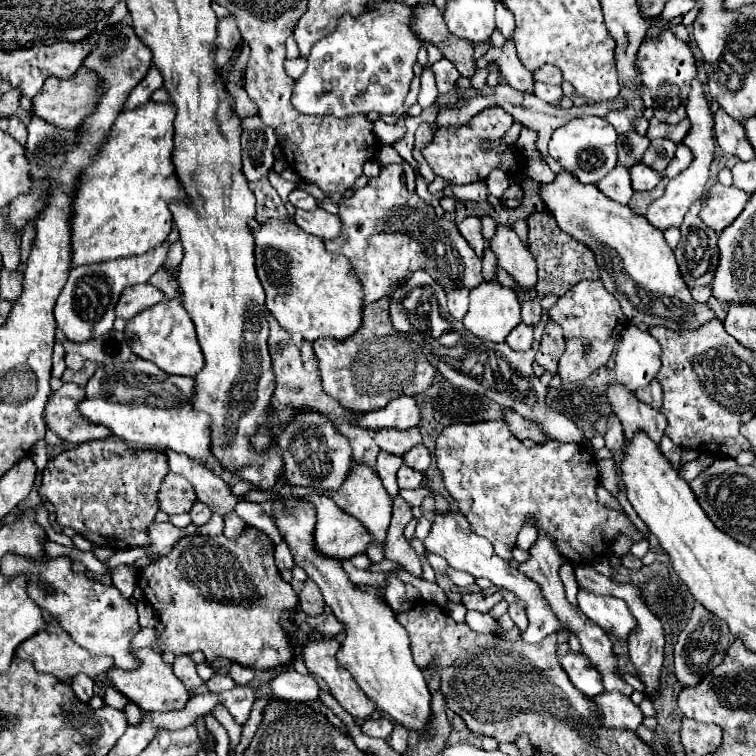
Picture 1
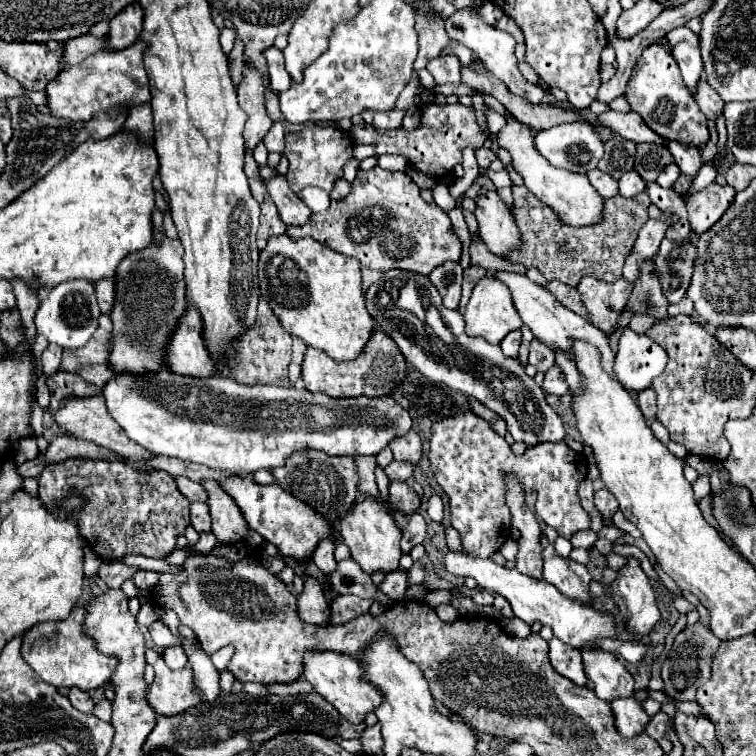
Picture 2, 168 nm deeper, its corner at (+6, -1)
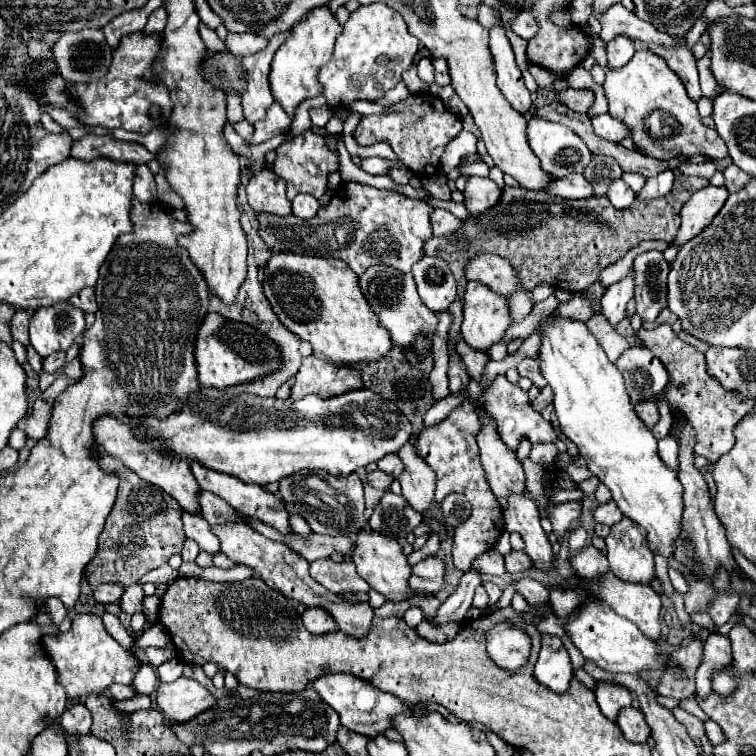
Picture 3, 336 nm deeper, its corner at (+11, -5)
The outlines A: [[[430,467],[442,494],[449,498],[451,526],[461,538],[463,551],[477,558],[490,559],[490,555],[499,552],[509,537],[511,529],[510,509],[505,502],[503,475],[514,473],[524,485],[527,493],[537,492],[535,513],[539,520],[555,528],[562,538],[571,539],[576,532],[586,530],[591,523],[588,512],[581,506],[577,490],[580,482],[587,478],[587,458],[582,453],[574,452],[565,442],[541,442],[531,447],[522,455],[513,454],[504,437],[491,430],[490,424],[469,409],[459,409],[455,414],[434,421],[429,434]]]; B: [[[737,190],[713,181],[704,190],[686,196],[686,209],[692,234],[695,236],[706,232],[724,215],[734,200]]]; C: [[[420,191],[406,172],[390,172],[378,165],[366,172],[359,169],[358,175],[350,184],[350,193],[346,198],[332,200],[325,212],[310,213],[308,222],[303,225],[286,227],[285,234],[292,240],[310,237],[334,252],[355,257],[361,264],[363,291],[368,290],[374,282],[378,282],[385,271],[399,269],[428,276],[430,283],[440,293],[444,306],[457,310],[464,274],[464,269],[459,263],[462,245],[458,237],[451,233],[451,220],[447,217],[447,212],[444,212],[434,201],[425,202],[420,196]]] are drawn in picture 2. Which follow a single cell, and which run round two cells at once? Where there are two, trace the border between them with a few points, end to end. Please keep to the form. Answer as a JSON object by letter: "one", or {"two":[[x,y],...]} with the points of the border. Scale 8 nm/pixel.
{"A":"one","B":"one","C":{"two":[[458,262],[452,260],[442,261],[428,275]]}}

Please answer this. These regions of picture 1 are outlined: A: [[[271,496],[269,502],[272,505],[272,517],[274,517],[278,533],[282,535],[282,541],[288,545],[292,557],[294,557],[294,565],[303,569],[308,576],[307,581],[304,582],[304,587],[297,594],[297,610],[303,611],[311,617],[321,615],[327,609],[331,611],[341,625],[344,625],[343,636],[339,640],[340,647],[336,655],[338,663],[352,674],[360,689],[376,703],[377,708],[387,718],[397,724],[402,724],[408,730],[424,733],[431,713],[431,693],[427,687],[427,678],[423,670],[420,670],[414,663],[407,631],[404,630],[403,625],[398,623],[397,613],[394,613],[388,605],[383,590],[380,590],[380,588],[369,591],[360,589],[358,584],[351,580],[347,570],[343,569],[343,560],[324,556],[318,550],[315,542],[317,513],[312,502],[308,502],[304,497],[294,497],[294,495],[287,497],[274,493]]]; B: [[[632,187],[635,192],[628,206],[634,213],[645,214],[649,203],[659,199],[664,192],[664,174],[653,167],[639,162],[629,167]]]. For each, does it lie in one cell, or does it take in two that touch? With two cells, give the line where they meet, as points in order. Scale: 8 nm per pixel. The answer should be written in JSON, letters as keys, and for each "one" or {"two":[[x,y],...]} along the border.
{"A":{"two":[[308,579],[319,590],[326,609]]},"B":{"two":[[663,181],[650,190],[635,191]]}}

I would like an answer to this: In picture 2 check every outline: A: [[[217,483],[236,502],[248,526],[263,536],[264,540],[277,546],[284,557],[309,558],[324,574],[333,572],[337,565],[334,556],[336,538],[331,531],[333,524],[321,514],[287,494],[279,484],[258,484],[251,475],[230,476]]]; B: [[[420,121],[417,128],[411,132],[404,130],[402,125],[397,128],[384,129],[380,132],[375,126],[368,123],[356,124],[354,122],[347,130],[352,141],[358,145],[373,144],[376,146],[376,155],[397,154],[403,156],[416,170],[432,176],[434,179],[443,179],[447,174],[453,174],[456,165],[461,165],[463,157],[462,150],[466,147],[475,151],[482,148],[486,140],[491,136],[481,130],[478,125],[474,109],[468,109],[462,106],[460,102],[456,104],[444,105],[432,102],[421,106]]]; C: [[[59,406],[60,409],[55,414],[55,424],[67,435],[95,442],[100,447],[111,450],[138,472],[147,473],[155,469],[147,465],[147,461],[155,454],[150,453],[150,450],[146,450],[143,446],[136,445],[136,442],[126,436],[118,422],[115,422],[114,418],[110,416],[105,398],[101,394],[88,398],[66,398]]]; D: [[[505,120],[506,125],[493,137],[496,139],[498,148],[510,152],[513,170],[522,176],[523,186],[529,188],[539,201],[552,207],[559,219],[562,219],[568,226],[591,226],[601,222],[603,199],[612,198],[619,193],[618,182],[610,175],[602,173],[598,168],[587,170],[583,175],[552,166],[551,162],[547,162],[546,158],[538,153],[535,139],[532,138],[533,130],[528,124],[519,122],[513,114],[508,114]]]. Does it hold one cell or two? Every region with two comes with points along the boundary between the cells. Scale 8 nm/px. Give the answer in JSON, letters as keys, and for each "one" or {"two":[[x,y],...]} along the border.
{"A":{"two":[[333,537],[324,537],[315,546],[309,555],[310,558]]},"B":"one","C":"one","D":{"two":[[584,175],[587,177],[589,184],[603,198]]}}

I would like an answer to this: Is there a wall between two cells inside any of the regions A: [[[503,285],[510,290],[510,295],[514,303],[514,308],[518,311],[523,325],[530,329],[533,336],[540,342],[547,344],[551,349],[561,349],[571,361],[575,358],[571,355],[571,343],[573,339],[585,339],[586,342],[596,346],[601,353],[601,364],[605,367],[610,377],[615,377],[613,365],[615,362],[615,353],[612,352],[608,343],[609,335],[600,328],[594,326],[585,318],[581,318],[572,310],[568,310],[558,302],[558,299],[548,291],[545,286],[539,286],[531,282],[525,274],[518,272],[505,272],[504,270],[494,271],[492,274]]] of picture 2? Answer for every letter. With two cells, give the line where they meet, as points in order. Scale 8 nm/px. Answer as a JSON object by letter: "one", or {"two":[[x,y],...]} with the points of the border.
{"A":"one"}

